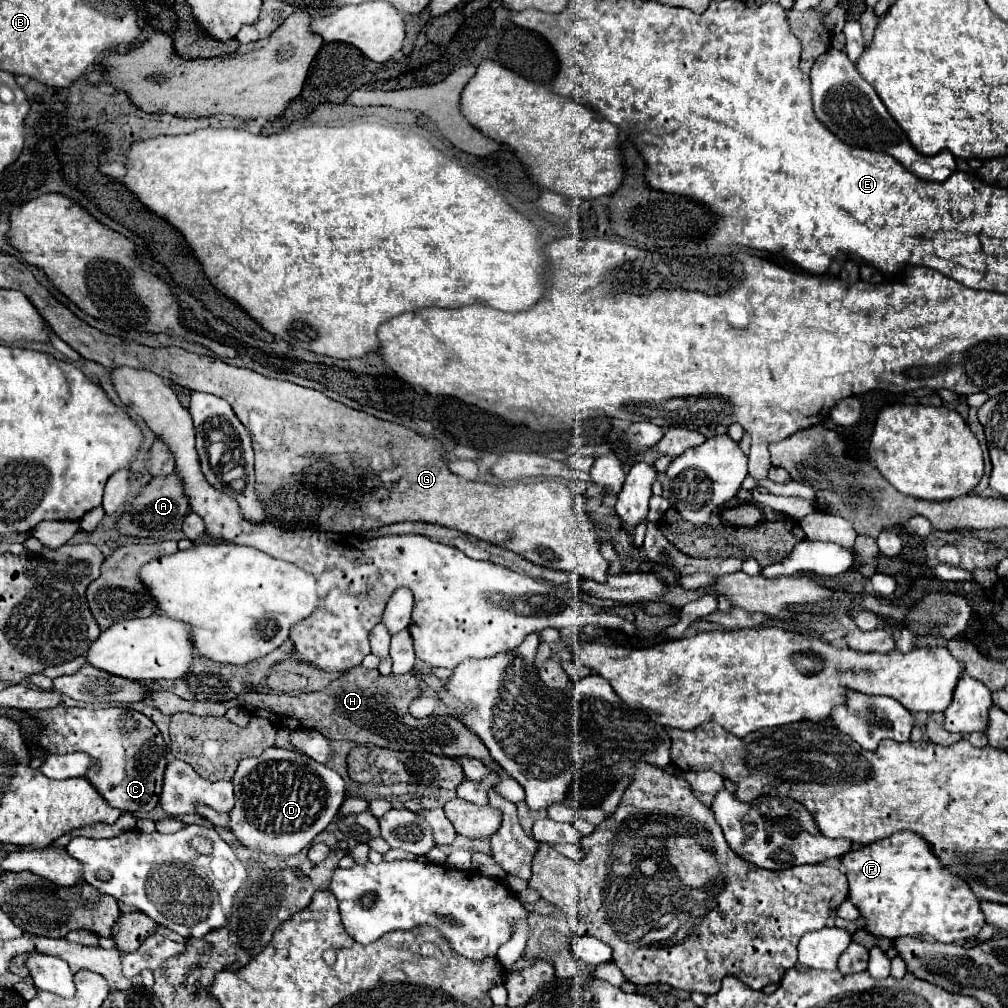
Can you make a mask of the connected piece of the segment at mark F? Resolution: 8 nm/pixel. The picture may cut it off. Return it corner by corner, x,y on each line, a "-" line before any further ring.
901,831
881,841
873,841
873,845
849,851
845,853
845,857
841,857
841,863
845,865
849,879
849,901
859,909
859,915
865,919
863,931
871,933
873,937
887,939
897,939
901,935
931,935
941,943
955,943
959,939
975,937
979,929
985,925
985,917
979,909
977,897
963,879
949,871
943,871
939,861
929,851
929,845
921,839
923,837
919,837
917,833

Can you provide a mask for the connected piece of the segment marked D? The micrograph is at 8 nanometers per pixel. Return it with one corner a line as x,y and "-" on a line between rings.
271,747
259,757
243,759
233,785
235,807
229,811
229,829
241,845
267,855
287,857
305,849
337,817
345,801
341,775
293,749

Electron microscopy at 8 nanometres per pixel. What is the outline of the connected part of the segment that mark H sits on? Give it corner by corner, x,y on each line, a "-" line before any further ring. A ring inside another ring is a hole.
355,667
351,671
345,671
341,677
331,681
325,689
313,691
313,693
301,693
301,695
263,695
263,693
247,693
239,695
237,699
231,699
227,703
193,703
179,699
177,695
171,695
163,689
153,689
153,693
147,697
159,711
165,715
175,715
181,711
197,713
197,715
225,715
231,707
243,707
251,715
267,717
277,727
287,729
315,729
323,733
327,739
335,741
355,741
355,743
371,743
377,747
397,749
397,751
429,751
441,757
475,757
483,761
491,771
497,771
499,765
491,759
487,747
483,741
469,733
469,729
455,719
455,717
441,717
441,715
429,715
425,719
415,719
409,713
409,705
421,695
419,687
421,679
415,671
407,671
403,675
389,675
383,677
377,669
365,669

